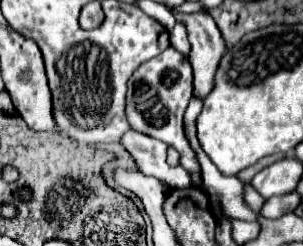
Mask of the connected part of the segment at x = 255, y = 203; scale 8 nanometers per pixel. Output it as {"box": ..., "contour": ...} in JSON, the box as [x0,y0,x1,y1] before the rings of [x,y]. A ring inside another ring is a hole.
{"box":[245,184,265,212],"contour":[[[247,184],[247,188],[245,188],[245,200],[247,200],[247,204],[249,204],[255,212],[259,212],[259,210],[261,210],[261,204],[265,202],[265,200],[253,190],[253,186],[249,186],[249,184]]]}

